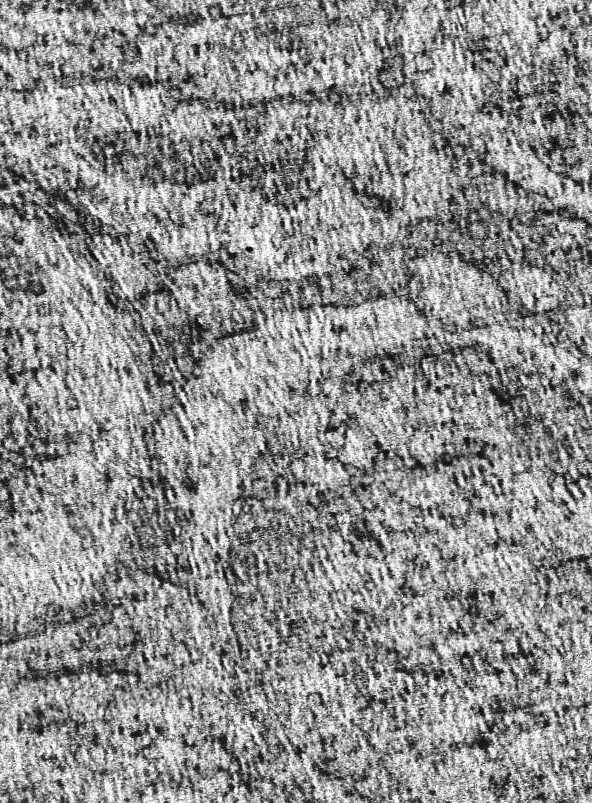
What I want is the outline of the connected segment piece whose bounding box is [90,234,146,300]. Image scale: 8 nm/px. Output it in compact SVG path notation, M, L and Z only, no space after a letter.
M94 234L90 242L94 260L106 270L112 292L120 300L138 300L146 290L144 266L108 234Z

